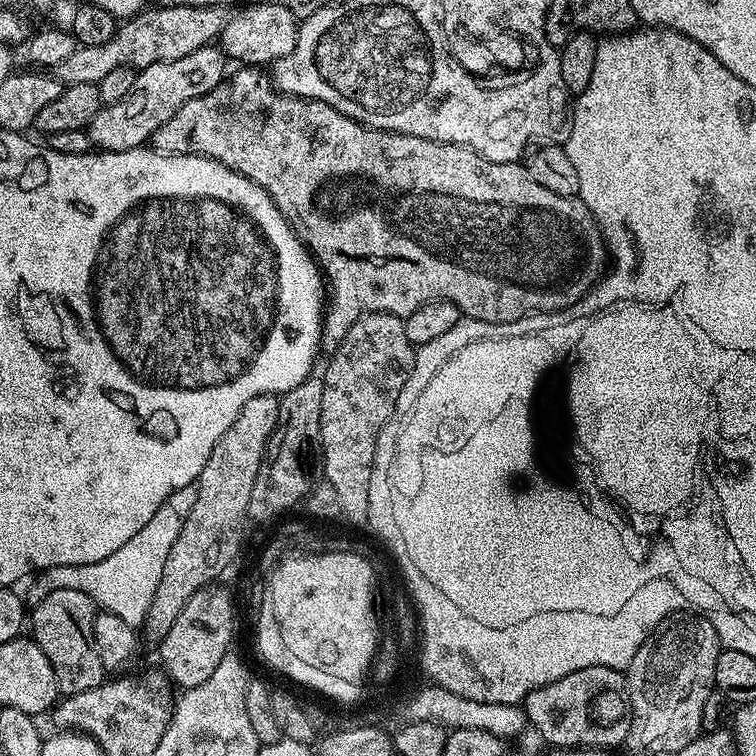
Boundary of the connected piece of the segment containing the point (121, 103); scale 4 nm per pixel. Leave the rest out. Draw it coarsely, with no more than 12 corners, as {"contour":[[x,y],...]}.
{"contour":[[209,46],[137,75],[89,122],[97,149],[143,148],[190,98],[223,84]]}

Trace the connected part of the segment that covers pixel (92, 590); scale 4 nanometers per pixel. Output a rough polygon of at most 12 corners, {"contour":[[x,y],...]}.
{"contour":[[162,505],[126,546],[86,566],[50,566],[26,591],[82,590],[139,629],[182,517]]}

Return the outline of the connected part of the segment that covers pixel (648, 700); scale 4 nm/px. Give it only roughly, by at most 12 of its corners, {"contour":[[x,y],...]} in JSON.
{"contour":[[669,615],[626,669],[627,747],[702,732],[722,651],[709,617]]}

